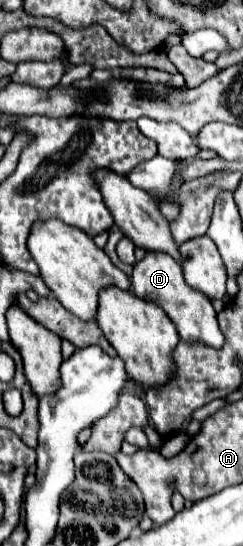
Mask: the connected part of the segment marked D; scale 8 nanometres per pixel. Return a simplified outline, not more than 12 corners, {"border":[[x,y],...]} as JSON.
{"border":[[165,254],[133,268],[139,298],[161,306],[187,344],[223,346],[211,300]]}

